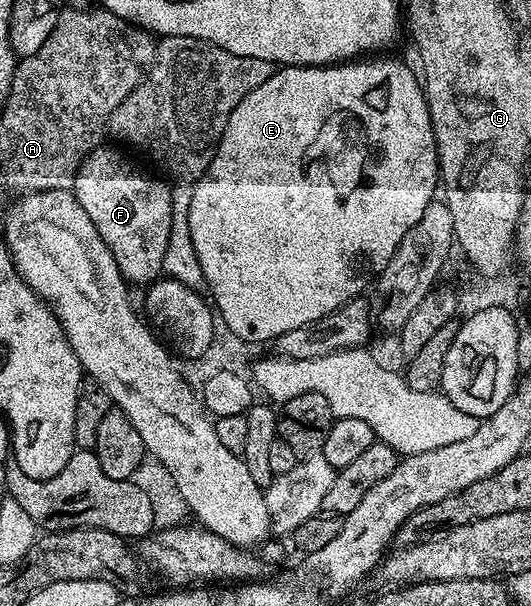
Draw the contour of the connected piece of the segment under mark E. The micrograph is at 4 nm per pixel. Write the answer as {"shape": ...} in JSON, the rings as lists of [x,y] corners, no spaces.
{"shape":[[[362,57],[357,61],[325,67],[282,67],[275,70],[264,85],[252,89],[252,93],[232,109],[232,117],[228,117],[228,125],[224,125],[222,140],[218,142],[205,175],[193,184],[188,229],[192,229],[192,246],[200,260],[200,269],[204,269],[206,291],[229,328],[244,342],[259,345],[269,339],[270,342],[276,341],[284,333],[292,333],[292,329],[320,321],[351,299],[359,298],[362,290],[369,283],[371,286],[388,261],[392,261],[400,241],[404,241],[404,233],[408,233],[408,229],[420,221],[424,209],[435,202],[434,190],[437,192],[440,187],[438,142],[432,129],[426,92],[415,68],[413,71],[398,59],[382,58],[386,57]]]}

